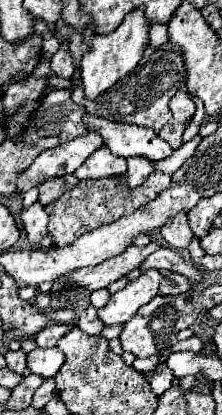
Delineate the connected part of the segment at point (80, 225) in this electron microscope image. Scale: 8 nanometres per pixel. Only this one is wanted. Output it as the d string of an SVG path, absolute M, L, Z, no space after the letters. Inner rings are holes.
M152 172L136 190L128 186L116 186L116 178L82 180L72 192L64 194L58 202L52 202L44 208L50 216L48 234L54 238L56 246L70 246L80 234L86 234L104 224L112 224L120 220L122 216L128 216L134 210L140 210L140 206L146 206L150 200L158 198L160 192L164 192L164 188L168 186L170 186L170 176L162 172Z

